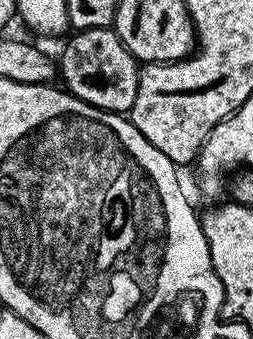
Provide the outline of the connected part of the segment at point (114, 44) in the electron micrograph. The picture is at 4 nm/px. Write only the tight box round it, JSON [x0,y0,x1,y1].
[59,28,140,112]

